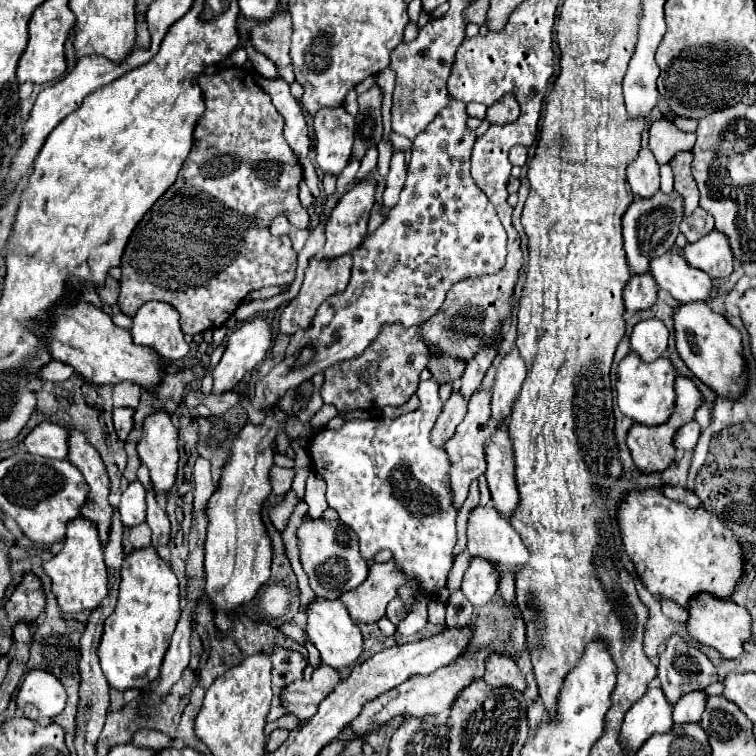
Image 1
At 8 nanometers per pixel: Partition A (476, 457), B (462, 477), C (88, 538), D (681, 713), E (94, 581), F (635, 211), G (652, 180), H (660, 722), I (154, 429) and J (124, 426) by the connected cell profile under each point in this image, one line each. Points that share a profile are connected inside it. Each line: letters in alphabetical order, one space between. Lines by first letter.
A B
C E
D
F
G
H
I
J

